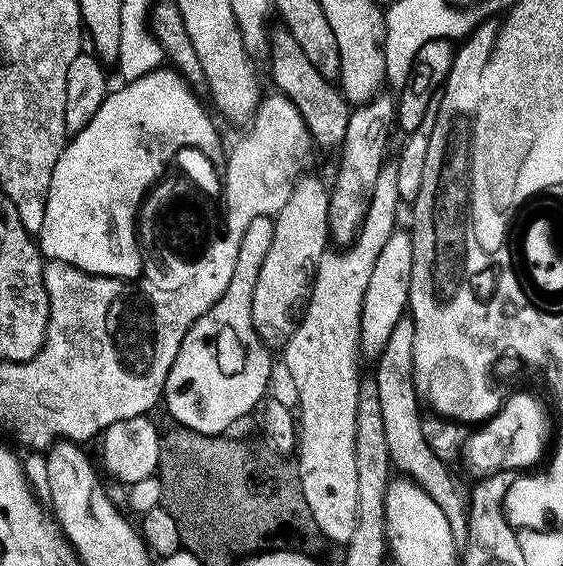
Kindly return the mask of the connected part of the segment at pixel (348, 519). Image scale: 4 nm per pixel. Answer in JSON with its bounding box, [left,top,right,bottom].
[284,164,400,544]

